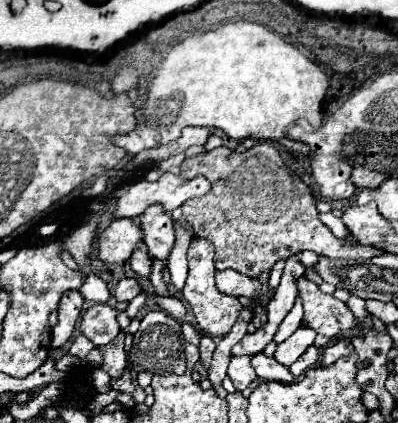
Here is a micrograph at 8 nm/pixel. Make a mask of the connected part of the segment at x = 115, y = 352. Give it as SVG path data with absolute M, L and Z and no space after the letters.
M120 331L116 341L112 341L112 345L102 345L98 347L102 353L102 365L100 369L104 369L112 379L122 377L124 369L126 369L126 351L124 351L124 337L126 333Z

